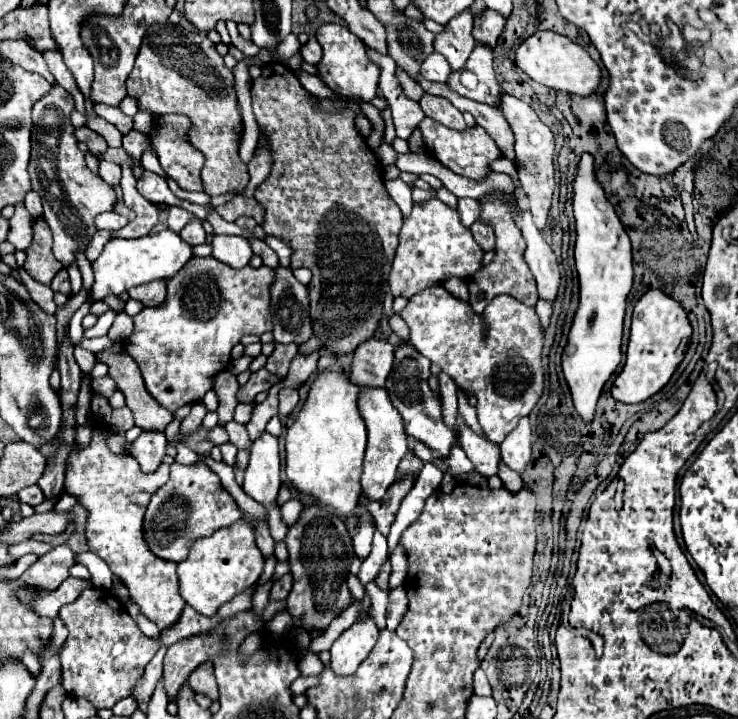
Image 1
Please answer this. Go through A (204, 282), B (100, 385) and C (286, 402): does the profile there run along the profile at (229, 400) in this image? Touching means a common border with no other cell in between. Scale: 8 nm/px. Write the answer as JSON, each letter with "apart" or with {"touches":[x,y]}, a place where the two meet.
{"A":{"touches":[214,374]},"B":"apart","C":"apart"}

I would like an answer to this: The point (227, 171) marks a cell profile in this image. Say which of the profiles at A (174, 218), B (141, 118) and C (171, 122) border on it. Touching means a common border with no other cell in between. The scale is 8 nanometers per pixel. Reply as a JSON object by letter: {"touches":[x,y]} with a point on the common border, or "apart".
{"A":"apart","B":{"touches":[149,111]},"C":{"touches":[189,141]}}

